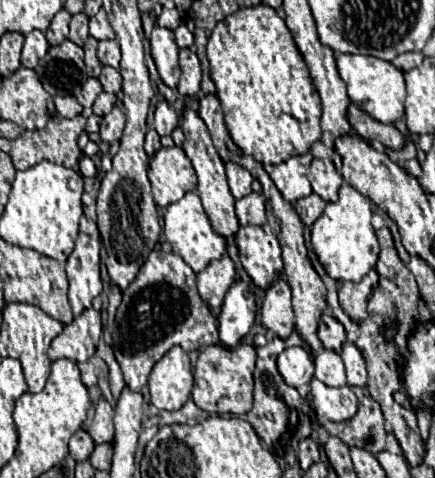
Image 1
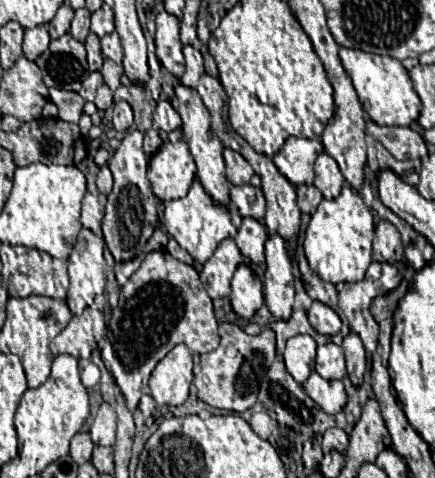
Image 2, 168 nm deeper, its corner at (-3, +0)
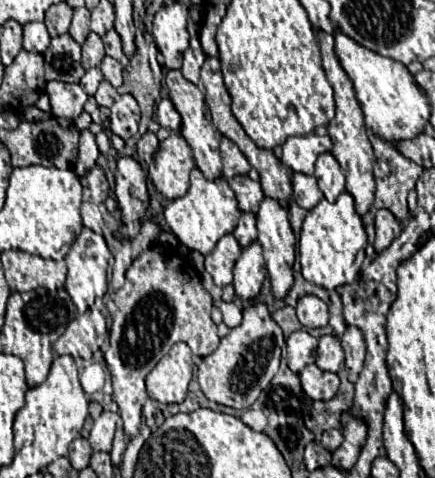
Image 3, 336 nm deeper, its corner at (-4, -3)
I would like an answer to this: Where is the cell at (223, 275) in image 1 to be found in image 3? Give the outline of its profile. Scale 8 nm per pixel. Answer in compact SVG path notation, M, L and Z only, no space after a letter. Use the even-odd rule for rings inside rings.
M224 235L214 251L206 257L206 271L214 277L214 283L218 287L226 287L232 283L232 267L240 253L242 249L234 235Z

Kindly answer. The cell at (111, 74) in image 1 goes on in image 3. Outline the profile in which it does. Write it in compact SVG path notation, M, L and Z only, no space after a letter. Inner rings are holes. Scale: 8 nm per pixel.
M104 57L102 63L100 63L100 69L104 73L104 79L110 81L114 87L120 87L122 85L122 73L124 73L124 69L122 69L122 65L116 59Z

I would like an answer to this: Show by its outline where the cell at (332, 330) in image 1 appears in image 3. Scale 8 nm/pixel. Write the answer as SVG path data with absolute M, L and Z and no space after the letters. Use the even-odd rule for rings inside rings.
M306 295L298 301L296 307L298 319L304 327L326 327L328 325L328 305L322 299L316 299L314 295Z

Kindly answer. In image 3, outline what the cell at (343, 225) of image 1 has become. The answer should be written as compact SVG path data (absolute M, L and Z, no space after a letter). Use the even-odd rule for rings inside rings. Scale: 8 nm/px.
M344 191L334 203L322 199L314 209L308 211L300 231L298 251L304 279L324 289L336 289L340 285L354 283L356 275L360 273L360 265L364 263L366 245L368 245L366 229L362 217L354 207L352 195Z

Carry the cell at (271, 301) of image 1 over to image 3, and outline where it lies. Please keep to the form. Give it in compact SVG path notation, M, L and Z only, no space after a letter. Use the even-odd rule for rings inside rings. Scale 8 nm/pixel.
M266 197L260 203L260 211L256 213L256 221L258 221L258 243L264 249L266 271L268 271L268 279L272 283L272 295L276 299L284 299L294 285L292 265L294 265L294 253L296 253L296 237L292 233L290 221L288 221L288 209L280 207L280 203Z

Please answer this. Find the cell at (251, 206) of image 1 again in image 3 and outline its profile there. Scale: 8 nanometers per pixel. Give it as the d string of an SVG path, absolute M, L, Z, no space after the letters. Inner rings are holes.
M238 175L236 179L230 181L230 187L232 191L236 193L236 199L238 199L238 207L240 211L250 211L250 213L258 213L258 207L264 199L264 193L260 189L260 183L252 181L250 177L246 175Z

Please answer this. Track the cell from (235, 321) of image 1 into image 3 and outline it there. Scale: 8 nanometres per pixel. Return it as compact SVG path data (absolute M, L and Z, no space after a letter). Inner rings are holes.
M252 243L242 249L240 259L234 265L234 291L242 301L252 301L260 295L260 287L266 279L264 257L260 243Z

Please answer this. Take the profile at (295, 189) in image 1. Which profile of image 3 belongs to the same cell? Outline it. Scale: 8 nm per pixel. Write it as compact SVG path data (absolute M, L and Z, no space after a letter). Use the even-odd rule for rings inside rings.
M302 135L302 137L288 137L282 145L282 165L292 169L294 173L314 175L314 163L320 153L332 149L332 141L328 135Z

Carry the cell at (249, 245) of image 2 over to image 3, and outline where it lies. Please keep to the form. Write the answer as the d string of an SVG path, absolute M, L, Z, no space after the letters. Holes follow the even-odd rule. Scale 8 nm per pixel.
M242 213L240 221L236 225L236 231L232 233L236 237L236 241L240 243L240 247L250 247L256 237L258 237L258 229L256 229L256 217L252 213Z

